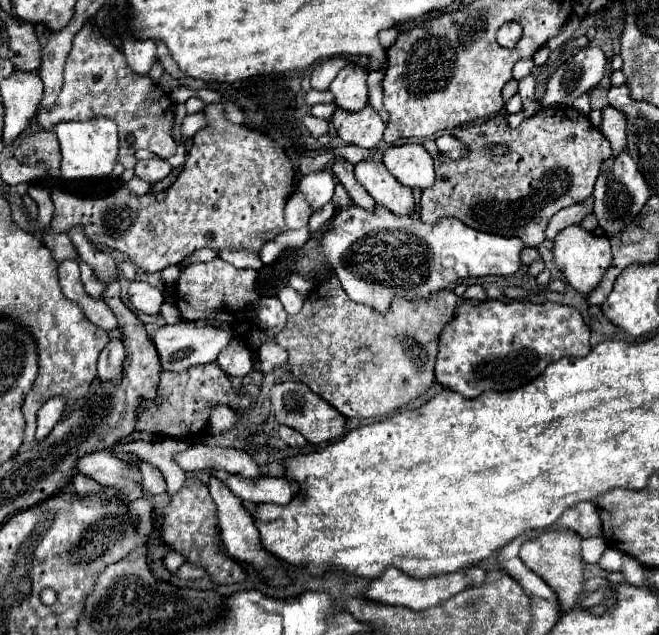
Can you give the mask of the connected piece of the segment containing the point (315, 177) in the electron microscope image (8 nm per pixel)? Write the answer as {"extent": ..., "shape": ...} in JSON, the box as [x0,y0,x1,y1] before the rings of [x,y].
{"extent":[299,170,336,208],"shape":[[[329,170],[319,174],[309,174],[299,181],[299,192],[305,196],[307,202],[313,202],[313,208],[327,204],[334,194],[336,182]]]}

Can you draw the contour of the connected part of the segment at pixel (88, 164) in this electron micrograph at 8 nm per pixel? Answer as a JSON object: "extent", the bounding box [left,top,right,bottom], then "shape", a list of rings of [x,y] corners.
{"extent":[55,118,117,180],"shape":[[[109,118],[91,122],[59,122],[55,134],[61,146],[61,174],[69,180],[109,176],[117,162],[117,126]]]}

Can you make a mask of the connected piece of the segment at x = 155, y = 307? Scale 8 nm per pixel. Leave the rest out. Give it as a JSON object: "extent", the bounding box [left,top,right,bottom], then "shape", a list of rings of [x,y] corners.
{"extent":[127,282,163,314],"shape":[[[131,282],[127,294],[135,310],[145,314],[159,314],[159,308],[163,304],[163,292],[157,286],[151,286],[147,282]]]}

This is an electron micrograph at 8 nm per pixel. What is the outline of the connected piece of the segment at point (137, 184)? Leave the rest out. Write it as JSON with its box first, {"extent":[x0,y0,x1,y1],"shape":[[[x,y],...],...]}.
{"extent":[127,176,151,196],"shape":[[[135,176],[135,178],[131,178],[131,180],[127,182],[127,188],[131,188],[131,192],[135,192],[135,194],[139,194],[139,196],[143,196],[143,194],[147,194],[147,192],[149,192],[149,188],[151,188],[151,184]]]}

